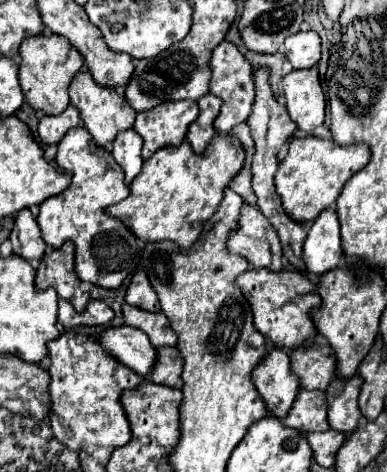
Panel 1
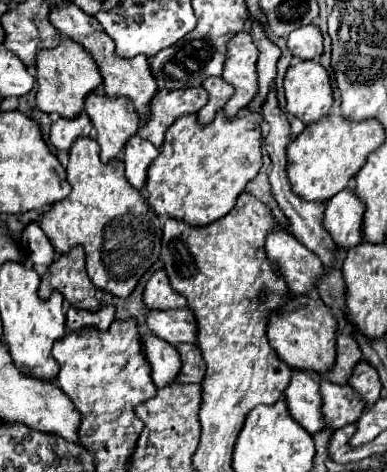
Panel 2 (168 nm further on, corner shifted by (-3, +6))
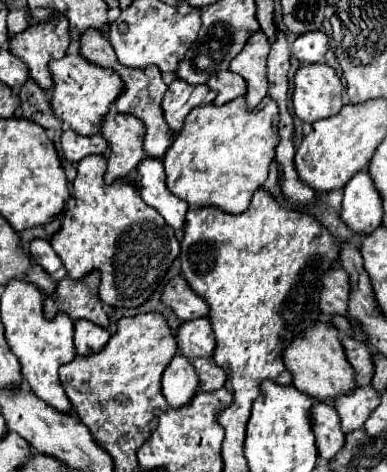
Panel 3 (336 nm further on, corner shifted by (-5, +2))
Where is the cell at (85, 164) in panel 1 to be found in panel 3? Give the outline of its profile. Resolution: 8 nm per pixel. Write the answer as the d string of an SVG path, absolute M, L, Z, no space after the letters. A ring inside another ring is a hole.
M93 156L77 164L77 178L73 182L75 206L65 210L61 228L51 236L51 246L71 278L81 280L89 270L101 272L101 302L119 308L137 308L155 292L179 254L173 228L183 228L187 206L167 190L163 162L159 158L145 156L141 160L137 168L137 190L127 178L117 178L105 188L105 162L105 156Z

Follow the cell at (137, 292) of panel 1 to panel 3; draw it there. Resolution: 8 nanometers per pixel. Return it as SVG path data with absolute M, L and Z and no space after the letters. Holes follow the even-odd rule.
M175 276L163 290L161 302L175 312L179 320L193 320L199 316L207 316L209 310L205 310L205 302L197 298L197 294L191 292L185 278Z

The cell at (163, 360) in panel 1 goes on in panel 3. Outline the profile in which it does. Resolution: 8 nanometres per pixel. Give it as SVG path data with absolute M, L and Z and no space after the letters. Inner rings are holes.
M195 358L193 366L199 376L199 390L211 392L225 384L225 372L213 362L213 358Z

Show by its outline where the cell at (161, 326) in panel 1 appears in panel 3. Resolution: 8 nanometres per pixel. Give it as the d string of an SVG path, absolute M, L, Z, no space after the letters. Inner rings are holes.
M207 318L181 322L175 332L175 340L177 340L177 350L189 360L199 358L199 356L211 358L213 354L215 338L213 338L213 328L209 326Z

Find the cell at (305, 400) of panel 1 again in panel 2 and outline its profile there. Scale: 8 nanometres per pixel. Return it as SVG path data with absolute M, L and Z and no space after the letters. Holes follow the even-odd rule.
M321 382L321 396L323 396L323 416L329 428L343 428L347 424L355 424L363 412L363 398L351 390L351 386L339 386L333 382Z

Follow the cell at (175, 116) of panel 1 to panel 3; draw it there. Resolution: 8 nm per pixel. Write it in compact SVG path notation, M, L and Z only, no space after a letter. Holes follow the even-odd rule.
M175 78L171 82L171 86L167 88L165 98L161 102L163 116L171 128L171 134L177 134L181 130L183 120L191 108L211 104L215 100L215 96L217 94L213 94L213 90L209 90L209 86L205 86L205 84L189 86L187 82L181 82Z

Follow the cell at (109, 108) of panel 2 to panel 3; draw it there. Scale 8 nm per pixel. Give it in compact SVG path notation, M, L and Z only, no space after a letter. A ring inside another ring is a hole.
M107 112L101 124L101 134L109 146L105 182L113 182L115 178L127 176L131 170L135 170L141 156L145 156L145 124L129 114Z

